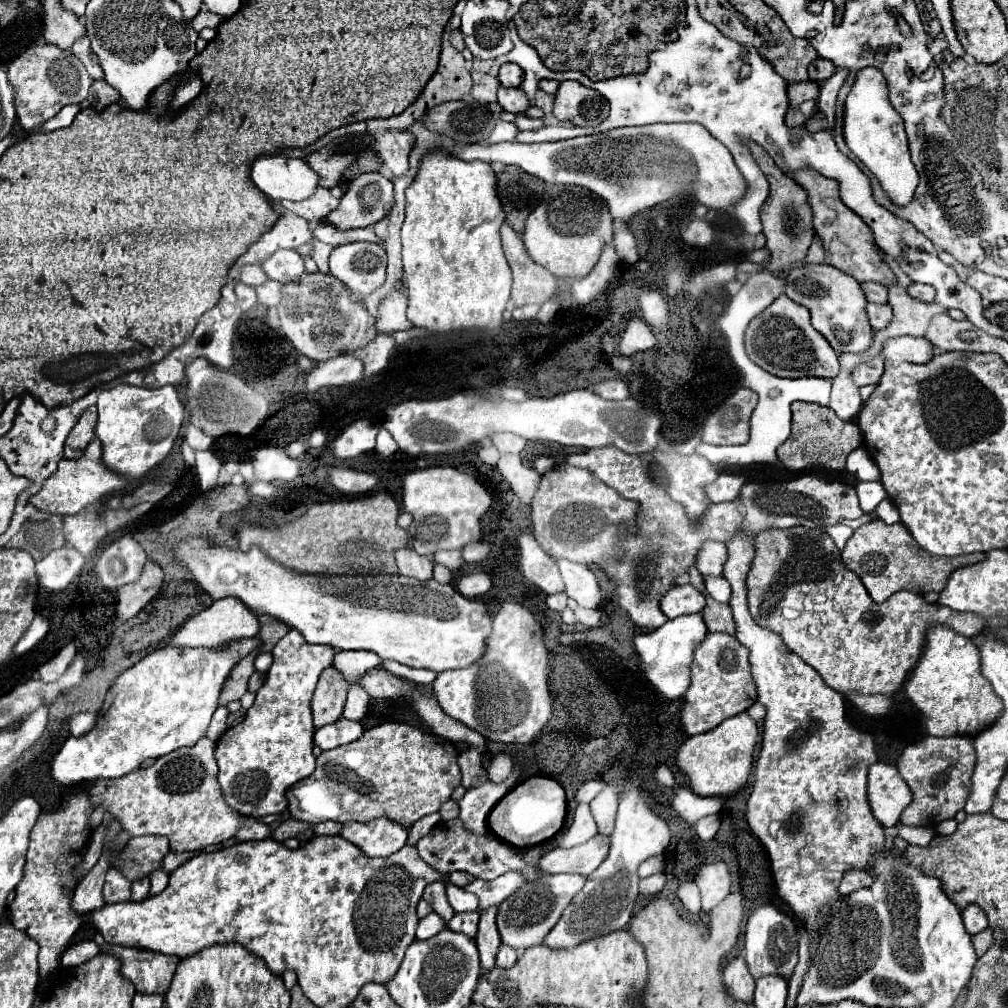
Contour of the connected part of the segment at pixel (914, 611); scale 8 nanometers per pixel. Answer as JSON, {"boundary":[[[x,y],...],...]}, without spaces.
{"boundary":[[[793,527],[783,531],[761,531],[755,537],[755,551],[757,555],[747,575],[747,599],[751,617],[761,627],[779,633],[783,643],[805,663],[809,663],[821,675],[821,679],[841,695],[855,691],[861,695],[893,697],[905,681],[907,673],[917,665],[927,631],[933,623],[945,625],[963,637],[975,637],[983,631],[981,619],[977,615],[965,615],[937,603],[927,603],[921,595],[911,591],[899,591],[885,603],[877,605],[871,601],[861,579],[843,565],[841,551],[823,529]]]}

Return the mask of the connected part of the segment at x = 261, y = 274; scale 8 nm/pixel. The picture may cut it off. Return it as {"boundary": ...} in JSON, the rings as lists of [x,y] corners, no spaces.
{"boundary":[[[245,265],[241,269],[241,281],[245,285],[259,287],[259,285],[263,285],[267,281],[267,275],[265,275],[265,271],[263,271],[261,265]]]}

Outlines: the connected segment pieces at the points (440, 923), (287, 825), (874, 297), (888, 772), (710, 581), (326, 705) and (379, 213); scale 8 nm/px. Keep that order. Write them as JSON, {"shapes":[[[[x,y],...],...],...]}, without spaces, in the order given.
{"shapes":[[[[429,913],[427,917],[423,917],[419,921],[419,927],[417,927],[417,939],[429,939],[433,935],[437,935],[439,931],[445,929],[445,921],[437,915],[437,913]]],[[[287,819],[283,821],[271,835],[275,841],[285,841],[285,839],[299,839],[299,841],[309,841],[315,837],[313,829],[309,823],[303,823],[303,821],[297,821],[297,819]]],[[[865,283],[863,289],[871,303],[887,303],[887,289],[881,287],[879,283]]],[[[873,763],[869,767],[869,805],[875,819],[883,827],[893,827],[899,823],[903,809],[911,803],[911,791],[901,779],[895,765]]],[[[705,575],[703,581],[705,581],[707,593],[709,593],[715,601],[719,601],[719,603],[727,603],[727,601],[729,601],[731,587],[729,587],[729,581],[727,581],[725,577],[709,577],[709,575]]],[[[327,667],[319,677],[317,689],[311,699],[315,727],[335,723],[343,713],[345,697],[347,697],[347,679],[343,679],[343,675],[335,671],[335,667]]],[[[367,173],[349,182],[341,205],[331,211],[335,227],[341,231],[371,227],[389,215],[393,207],[393,185],[381,173]]]]}

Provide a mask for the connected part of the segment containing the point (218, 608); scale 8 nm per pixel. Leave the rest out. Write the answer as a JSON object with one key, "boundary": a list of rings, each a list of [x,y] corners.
{"boundary":[[[219,599],[211,607],[187,619],[187,623],[171,639],[171,645],[175,647],[217,647],[233,639],[255,637],[257,633],[259,633],[259,621],[255,619],[255,615],[247,611],[247,607],[243,607],[243,603],[239,603],[239,599]]]}

